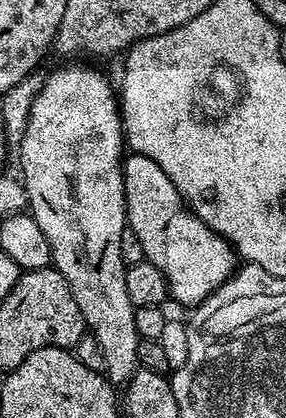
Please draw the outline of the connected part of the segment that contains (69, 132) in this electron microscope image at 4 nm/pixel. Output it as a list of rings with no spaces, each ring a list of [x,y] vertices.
[[[64,65],[56,69],[47,78],[43,78],[38,95],[32,101],[28,122],[24,134],[18,142],[20,148],[20,169],[24,172],[22,184],[28,193],[28,209],[30,216],[42,227],[42,235],[46,235],[46,243],[50,243],[52,265],[70,283],[70,291],[74,291],[74,299],[78,299],[78,307],[84,316],[84,324],[91,331],[102,348],[104,348],[104,369],[106,376],[113,386],[124,387],[131,382],[140,365],[138,345],[141,341],[138,327],[134,327],[134,315],[137,306],[133,305],[130,295],[126,291],[126,266],[122,259],[122,231],[126,228],[126,214],[124,211],[124,158],[126,156],[126,134],[122,120],[122,110],[118,100],[117,90],[92,65]]]

